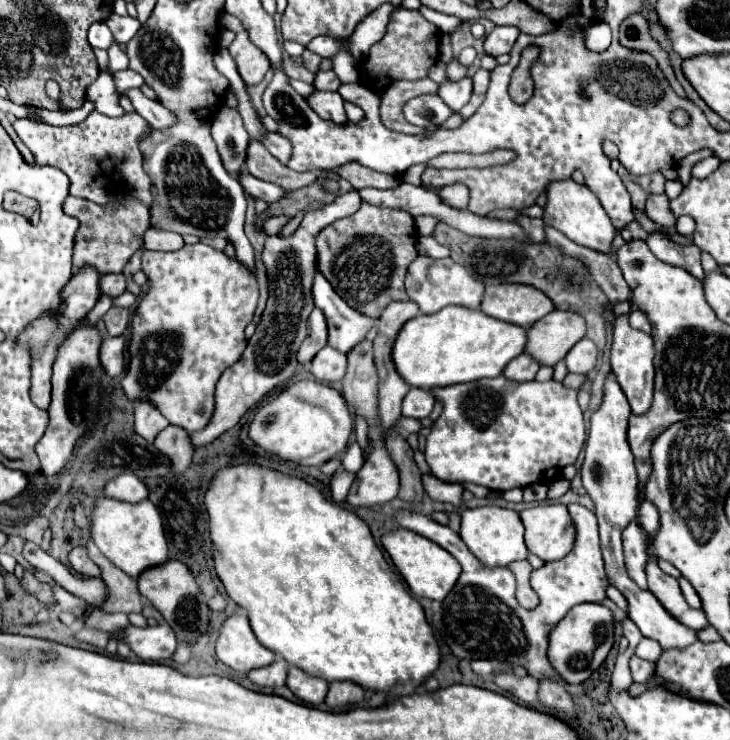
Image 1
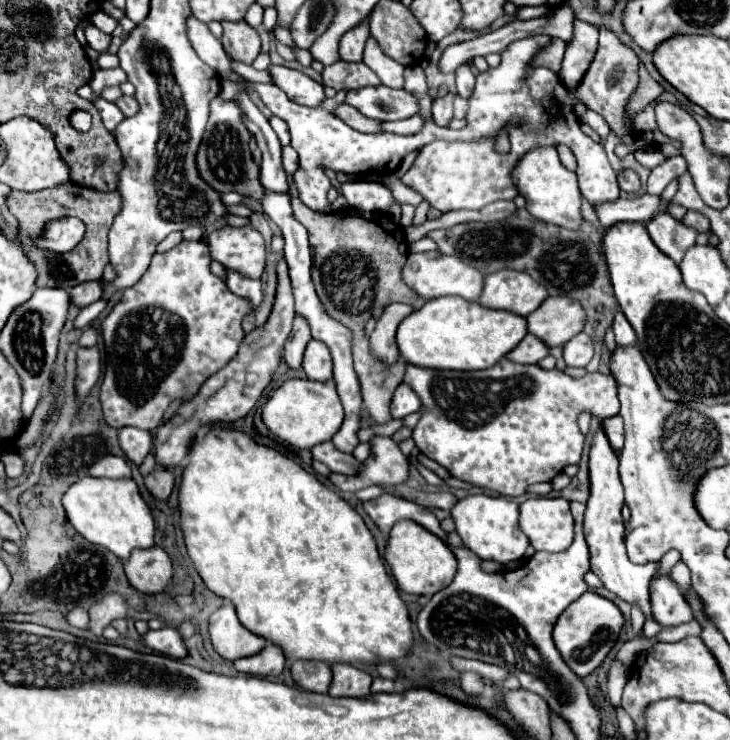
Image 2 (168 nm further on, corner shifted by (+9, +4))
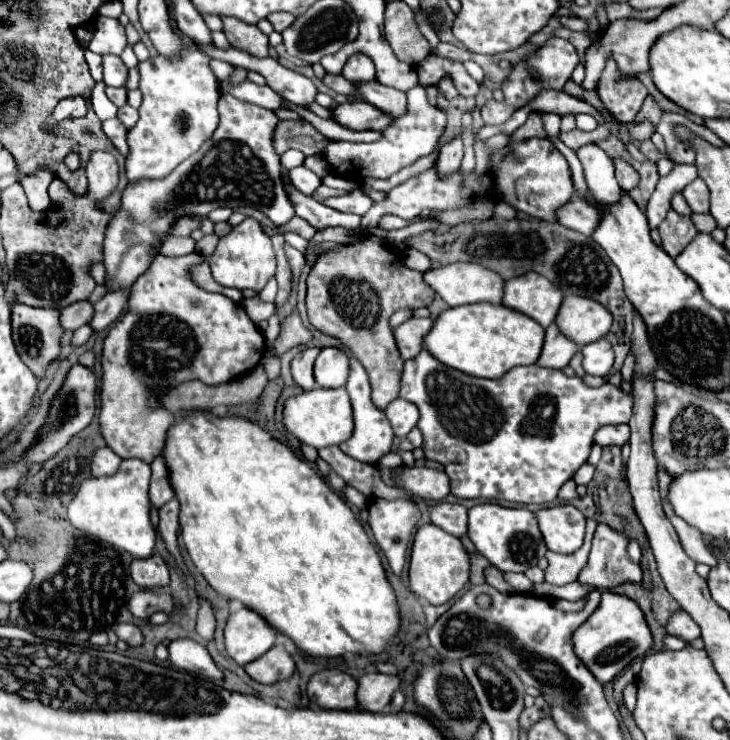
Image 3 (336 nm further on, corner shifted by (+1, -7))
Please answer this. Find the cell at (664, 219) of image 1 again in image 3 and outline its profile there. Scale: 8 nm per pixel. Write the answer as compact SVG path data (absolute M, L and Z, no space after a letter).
M614 157L614 169L616 169L616 179L620 183L620 187L624 191L632 191L638 185L638 173L634 171L634 167L622 159L622 157Z

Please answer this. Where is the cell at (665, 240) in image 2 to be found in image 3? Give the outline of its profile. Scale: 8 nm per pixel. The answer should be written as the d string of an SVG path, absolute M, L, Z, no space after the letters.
M670 209L666 219L658 225L658 233L662 237L664 251L676 257L678 251L682 251L698 231L688 215L678 215L674 209Z

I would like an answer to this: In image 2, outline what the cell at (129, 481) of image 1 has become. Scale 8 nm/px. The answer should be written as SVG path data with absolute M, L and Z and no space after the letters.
M104 456L102 460L98 460L98 464L90 468L90 476L118 480L118 478L132 478L132 472L130 472L130 466L122 458Z

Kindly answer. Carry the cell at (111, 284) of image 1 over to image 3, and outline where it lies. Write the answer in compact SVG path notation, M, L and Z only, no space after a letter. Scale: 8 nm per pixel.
M88 301L74 303L60 311L60 325L64 331L74 331L74 329L86 325L90 321L90 315L92 315L92 303L88 303Z

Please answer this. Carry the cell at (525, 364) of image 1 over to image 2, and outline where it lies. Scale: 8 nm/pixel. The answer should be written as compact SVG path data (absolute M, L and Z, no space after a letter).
M528 334L512 352L506 354L506 358L516 364L536 364L546 354L548 354L548 346L544 346L536 336Z

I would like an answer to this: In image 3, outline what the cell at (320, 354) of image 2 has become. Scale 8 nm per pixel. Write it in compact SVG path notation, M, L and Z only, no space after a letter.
M324 347L314 363L314 377L320 387L336 389L346 385L348 379L348 355L338 347Z

